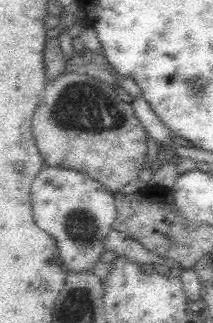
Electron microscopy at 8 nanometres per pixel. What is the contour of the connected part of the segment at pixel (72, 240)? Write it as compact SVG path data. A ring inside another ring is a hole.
M42 167L32 183L34 223L54 237L58 259L67 273L93 273L104 251L104 239L114 231L114 194L85 173L61 167Z

